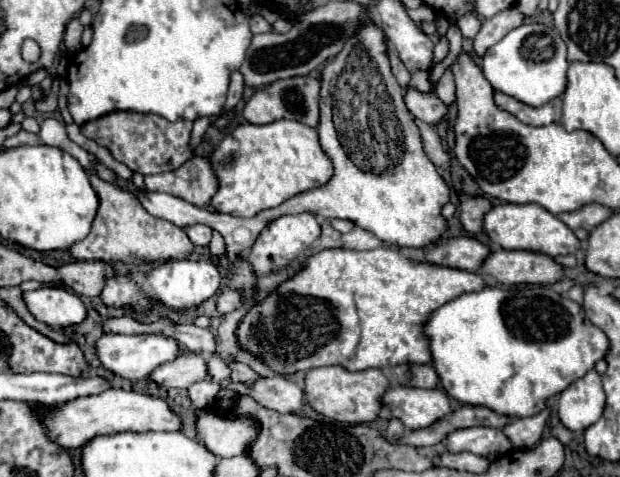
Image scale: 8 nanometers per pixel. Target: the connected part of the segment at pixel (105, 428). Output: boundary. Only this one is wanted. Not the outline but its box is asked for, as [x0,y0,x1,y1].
[42,390,182,456]

